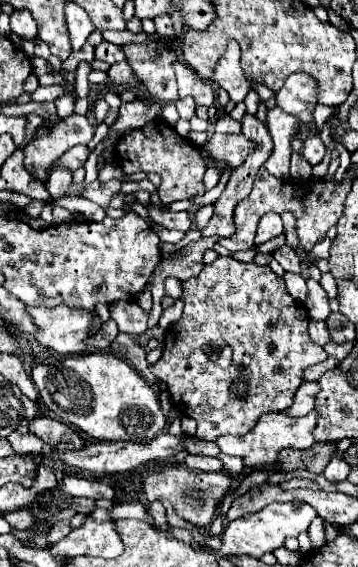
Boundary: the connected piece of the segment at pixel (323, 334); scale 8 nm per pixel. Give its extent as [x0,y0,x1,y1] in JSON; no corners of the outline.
[308,320,331,346]

